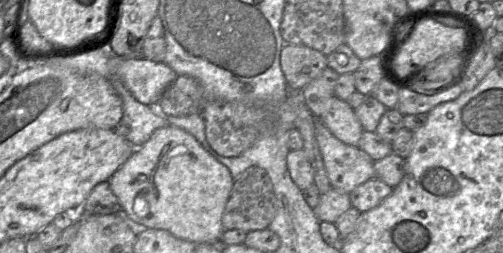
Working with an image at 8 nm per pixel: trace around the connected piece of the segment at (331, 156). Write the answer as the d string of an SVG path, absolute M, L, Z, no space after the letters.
M315 121L315 136L323 157L326 173L331 187L350 194L356 187L375 178L374 162L370 156L358 146L351 146L336 138L320 121Z

